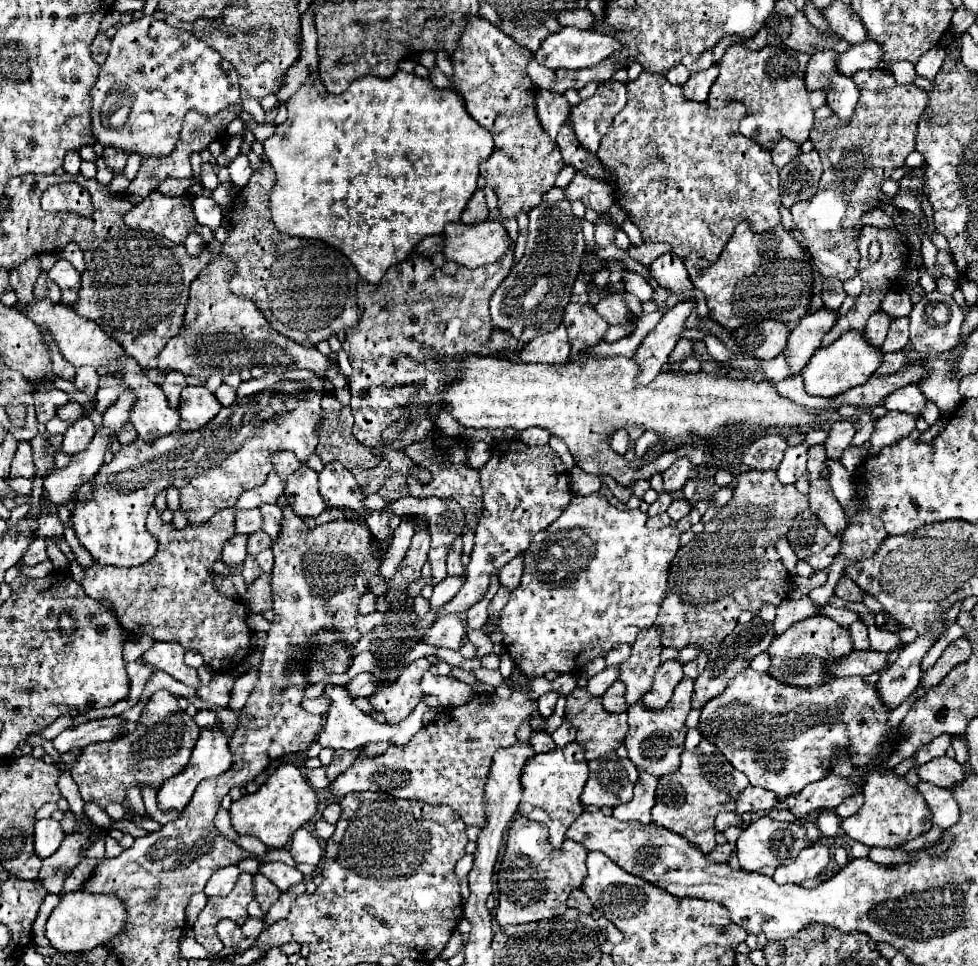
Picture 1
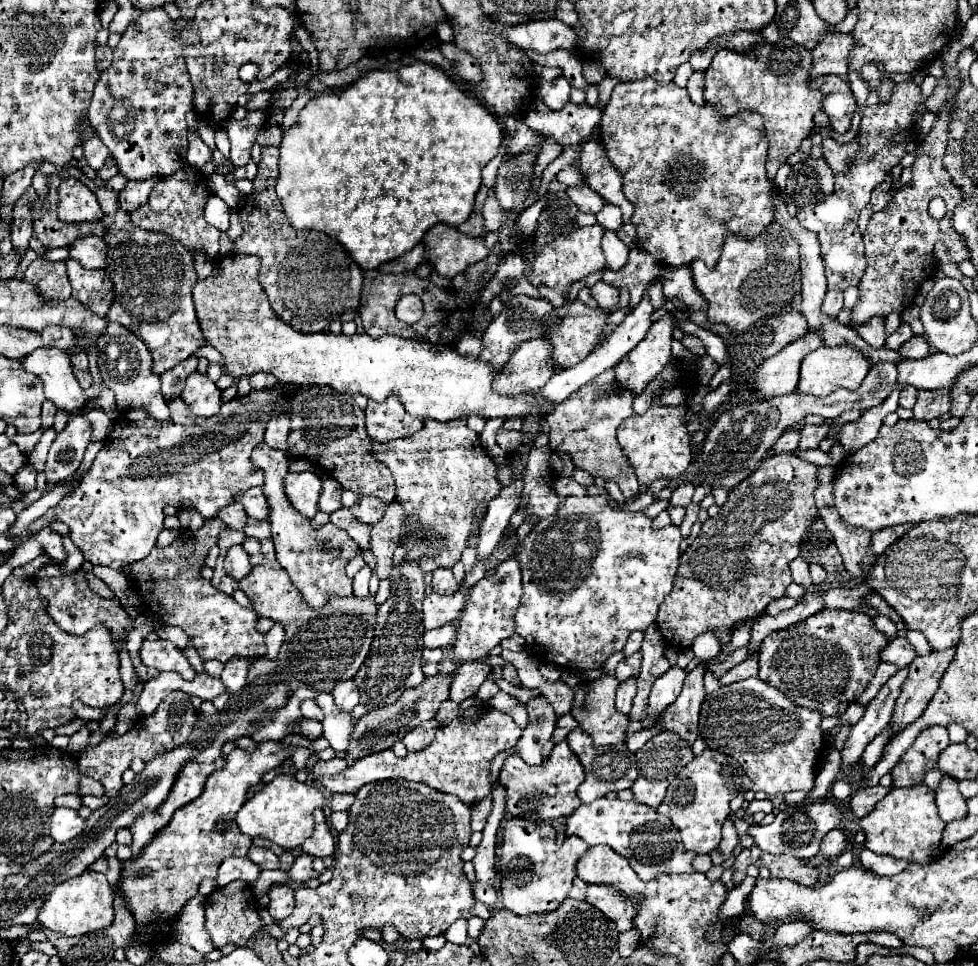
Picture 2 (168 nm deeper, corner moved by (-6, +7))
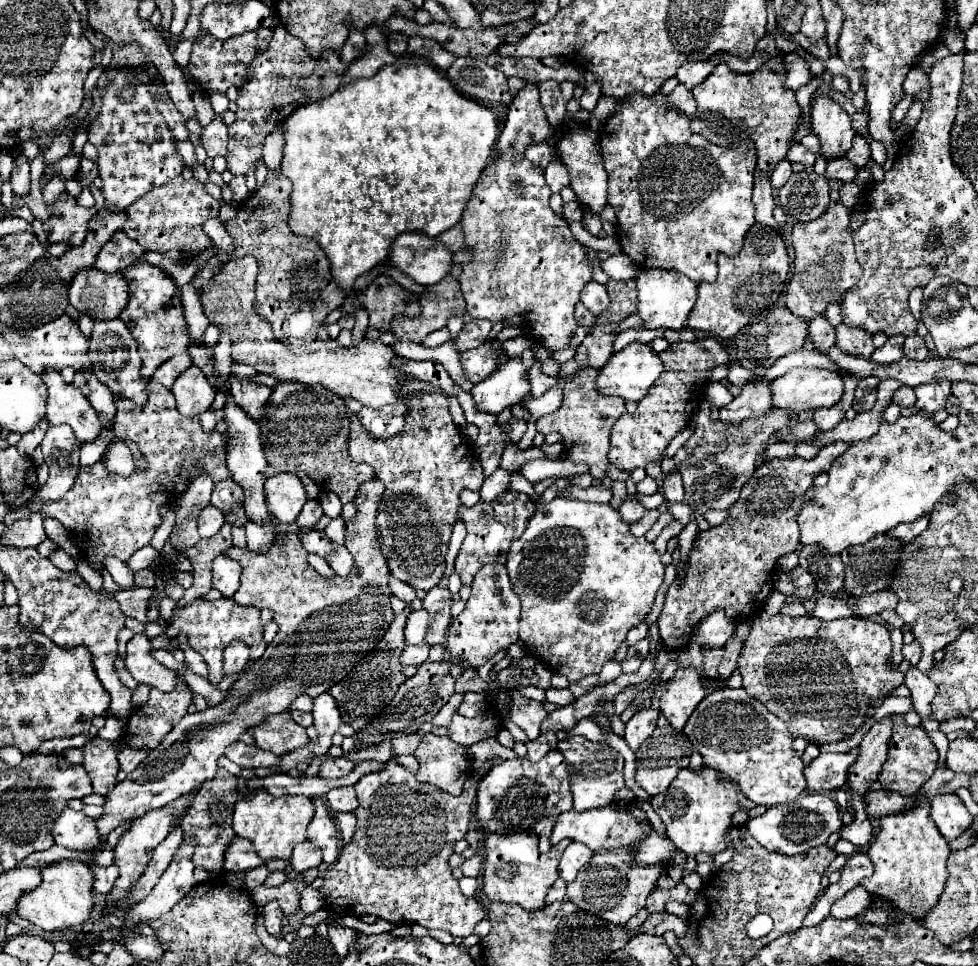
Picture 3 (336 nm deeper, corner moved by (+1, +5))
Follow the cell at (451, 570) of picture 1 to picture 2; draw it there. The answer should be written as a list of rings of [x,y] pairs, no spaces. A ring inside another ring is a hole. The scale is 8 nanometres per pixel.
[[[457,417],[443,423],[425,421],[423,429],[411,437],[395,439],[389,443],[371,441],[371,455],[379,463],[389,467],[397,483],[395,501],[403,505],[407,515],[403,537],[399,541],[407,549],[405,559],[419,563],[423,573],[433,573],[435,569],[441,569],[441,567],[451,569],[461,559],[461,553],[467,547],[467,541],[471,537],[471,519],[473,519],[475,505],[489,503],[501,491],[499,479],[497,479],[497,465],[481,445],[479,435],[467,427],[465,417]]]

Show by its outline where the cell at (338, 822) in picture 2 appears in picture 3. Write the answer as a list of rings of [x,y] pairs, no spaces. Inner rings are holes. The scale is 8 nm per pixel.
[[[336,813],[336,827],[338,827],[338,833],[342,837],[344,843],[348,843],[354,835],[354,827],[356,827],[356,815],[354,813]]]

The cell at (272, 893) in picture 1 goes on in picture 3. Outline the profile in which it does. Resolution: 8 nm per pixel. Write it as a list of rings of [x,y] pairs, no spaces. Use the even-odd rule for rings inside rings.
[[[270,901],[264,905],[264,925],[270,935],[280,935],[282,917],[284,917],[284,913],[280,911],[280,905],[276,901]]]

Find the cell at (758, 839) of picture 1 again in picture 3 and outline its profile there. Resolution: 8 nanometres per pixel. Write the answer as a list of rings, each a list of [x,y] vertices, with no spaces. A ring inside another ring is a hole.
[[[806,793],[802,799],[796,799],[786,805],[768,807],[764,815],[754,817],[746,823],[748,833],[768,851],[776,851],[782,855],[798,855],[812,847],[820,847],[828,841],[828,837],[842,827],[842,819],[838,813],[838,805],[834,799],[822,793]]]

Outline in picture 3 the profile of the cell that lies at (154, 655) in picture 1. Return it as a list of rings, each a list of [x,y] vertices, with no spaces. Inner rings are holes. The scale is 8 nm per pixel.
[[[140,633],[134,635],[128,641],[128,651],[126,651],[126,669],[138,683],[146,683],[150,687],[156,687],[160,691],[174,691],[178,683],[178,675],[174,669],[164,667],[158,663],[152,655],[152,645],[150,639]]]

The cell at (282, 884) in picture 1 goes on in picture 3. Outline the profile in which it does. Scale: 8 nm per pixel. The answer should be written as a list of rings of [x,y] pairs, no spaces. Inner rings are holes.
[[[240,837],[232,839],[232,843],[226,851],[226,857],[224,857],[226,871],[248,871],[248,869],[254,869],[264,863],[260,859],[260,855],[256,855],[256,851],[240,851],[238,847],[252,847],[252,843],[248,843],[246,839],[240,839]]]

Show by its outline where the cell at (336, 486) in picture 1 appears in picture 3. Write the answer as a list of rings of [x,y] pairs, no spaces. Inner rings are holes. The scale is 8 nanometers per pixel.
[[[310,499],[310,501],[306,501],[306,505],[304,505],[304,509],[302,509],[302,513],[300,513],[300,517],[298,517],[298,525],[300,527],[308,527],[308,529],[312,529],[316,523],[318,523],[318,519],[322,517],[322,507],[320,507],[320,501],[318,499]]]

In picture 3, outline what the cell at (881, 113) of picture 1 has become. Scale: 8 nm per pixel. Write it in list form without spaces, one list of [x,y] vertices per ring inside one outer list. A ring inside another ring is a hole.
[[[830,201],[830,205],[824,209],[824,215],[820,215],[814,221],[808,223],[796,223],[792,227],[792,247],[796,251],[794,257],[794,275],[790,279],[790,287],[788,287],[788,295],[786,295],[786,307],[804,319],[812,319],[812,315],[816,317],[818,313],[824,313],[826,307],[830,303],[836,303],[842,299],[842,295],[854,287],[858,283],[858,279],[862,277],[860,265],[856,261],[856,253],[854,253],[854,243],[852,243],[852,229],[850,229],[850,207],[846,207],[842,201]]]

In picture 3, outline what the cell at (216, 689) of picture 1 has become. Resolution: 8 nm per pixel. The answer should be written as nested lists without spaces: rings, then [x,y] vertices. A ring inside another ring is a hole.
[[[234,641],[224,649],[224,675],[236,675],[250,661],[250,651],[244,643]]]

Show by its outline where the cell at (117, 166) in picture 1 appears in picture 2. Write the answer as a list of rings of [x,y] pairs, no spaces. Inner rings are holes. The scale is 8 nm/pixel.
[[[107,157],[105,165],[97,171],[97,177],[99,177],[99,179],[109,179],[109,177],[113,177],[113,175],[117,175],[117,173],[119,173],[119,171],[117,171],[115,159],[113,159],[113,157]]]

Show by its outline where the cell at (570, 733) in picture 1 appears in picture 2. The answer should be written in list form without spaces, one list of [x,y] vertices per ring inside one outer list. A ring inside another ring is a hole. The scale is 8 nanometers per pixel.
[[[573,729],[567,735],[567,743],[571,747],[571,751],[577,755],[579,763],[585,769],[585,781],[579,785],[577,795],[583,803],[591,803],[599,797],[605,797],[611,791],[621,791],[621,789],[629,789],[635,783],[637,777],[637,765],[635,765],[635,755],[627,749],[625,743],[619,745],[605,745],[605,747],[595,747],[591,737],[587,733],[583,733],[583,729]]]

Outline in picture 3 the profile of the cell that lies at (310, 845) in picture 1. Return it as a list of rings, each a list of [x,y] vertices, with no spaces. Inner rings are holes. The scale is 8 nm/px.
[[[314,799],[314,805],[316,813],[308,825],[308,841],[316,843],[316,847],[322,849],[324,861],[330,865],[338,857],[338,831],[326,803],[322,799]]]

